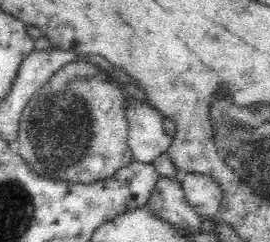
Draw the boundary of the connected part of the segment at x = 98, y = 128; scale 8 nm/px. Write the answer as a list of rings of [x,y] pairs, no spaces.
[[[80,58],[68,62],[60,70],[57,70],[57,72],[47,80],[47,83],[43,84],[43,87],[38,88],[33,93],[27,106],[22,110],[22,115],[19,117],[18,154],[22,155],[23,162],[26,162],[27,166],[30,166],[30,169],[33,170],[36,175],[45,175],[47,178],[55,180],[61,179],[73,183],[80,182],[84,185],[103,180],[103,178],[109,178],[109,176],[115,174],[116,170],[123,168],[123,166],[132,161],[131,149],[128,145],[128,122],[124,111],[127,97],[129,96],[126,96],[125,86],[119,80],[107,75],[106,72],[101,70],[96,64],[83,62]]]

